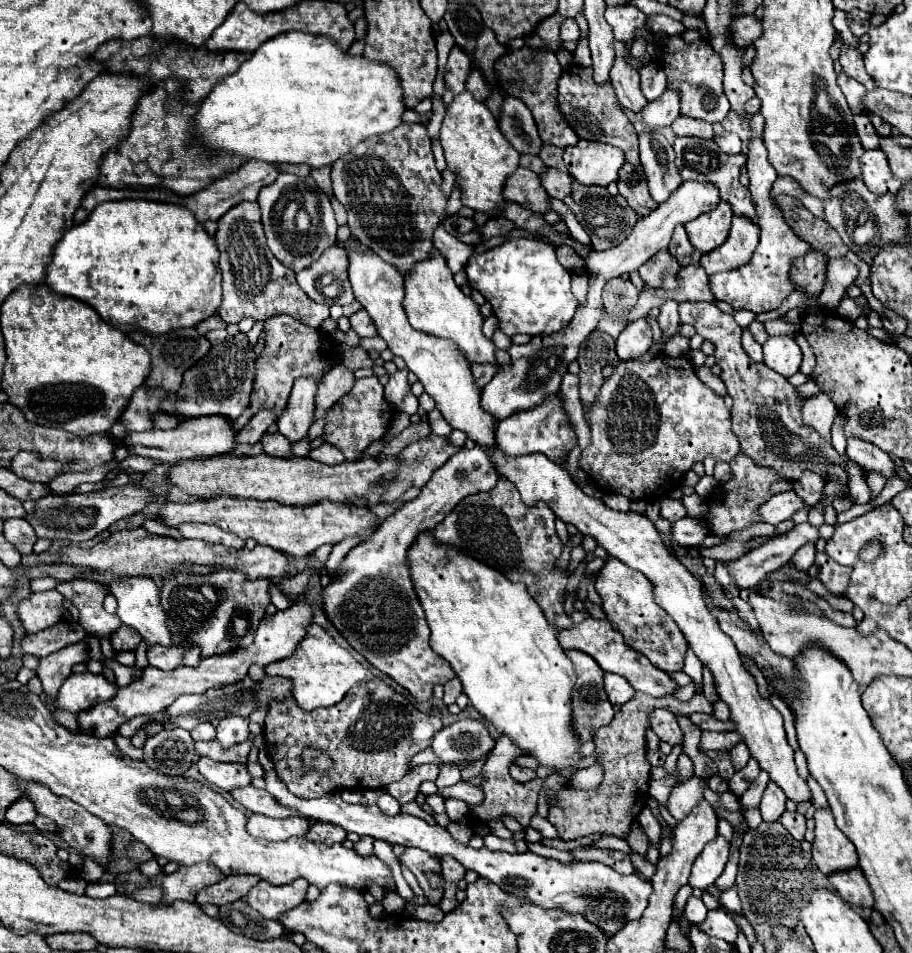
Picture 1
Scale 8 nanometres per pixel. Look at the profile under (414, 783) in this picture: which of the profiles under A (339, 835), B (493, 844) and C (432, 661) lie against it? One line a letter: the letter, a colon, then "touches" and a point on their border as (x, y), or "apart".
A: apart
B: apart
C: apart

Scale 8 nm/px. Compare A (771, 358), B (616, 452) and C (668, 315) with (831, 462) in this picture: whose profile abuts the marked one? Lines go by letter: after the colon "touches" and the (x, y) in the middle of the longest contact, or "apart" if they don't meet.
A: touches (774, 370)
B: touches (733, 431)
C: touches (679, 312)

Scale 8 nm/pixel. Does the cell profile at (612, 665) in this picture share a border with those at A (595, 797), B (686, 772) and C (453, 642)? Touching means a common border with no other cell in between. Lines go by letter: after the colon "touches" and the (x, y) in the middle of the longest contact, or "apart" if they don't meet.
A: touches (652, 695)
B: apart
C: touches (559, 642)

